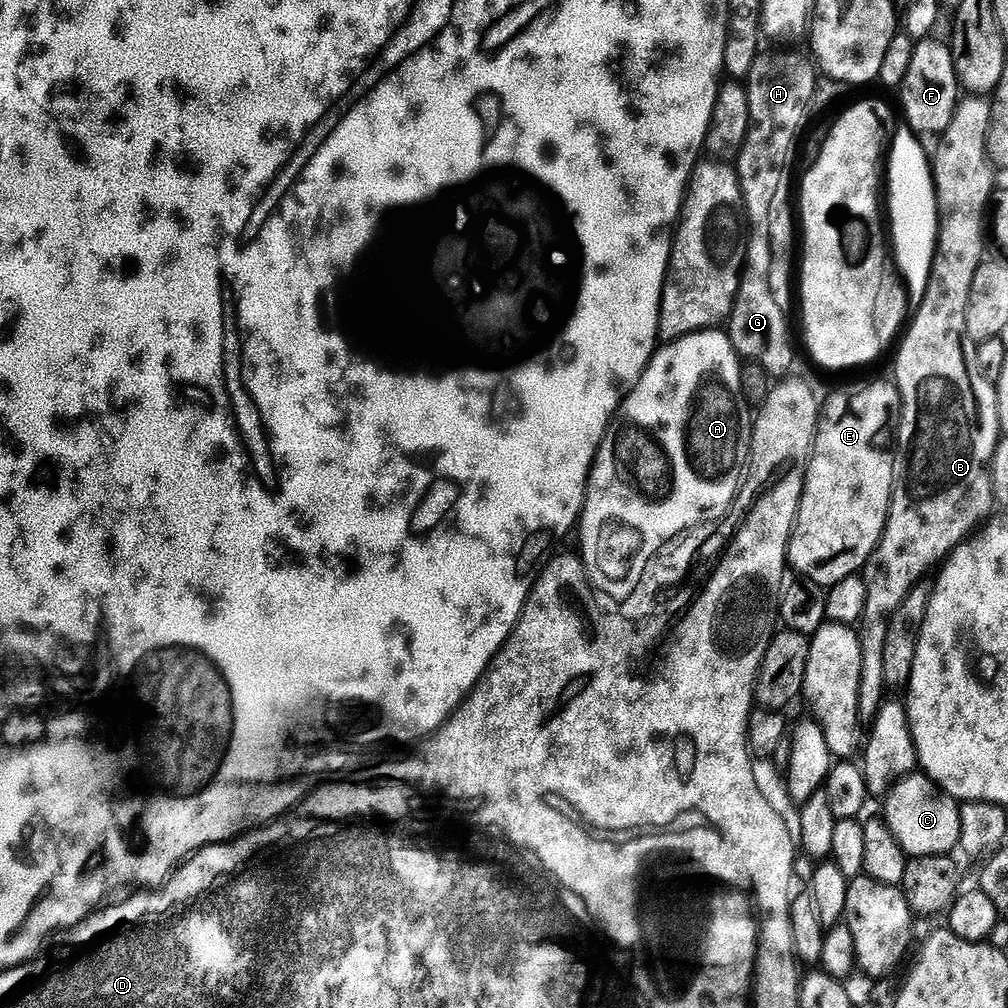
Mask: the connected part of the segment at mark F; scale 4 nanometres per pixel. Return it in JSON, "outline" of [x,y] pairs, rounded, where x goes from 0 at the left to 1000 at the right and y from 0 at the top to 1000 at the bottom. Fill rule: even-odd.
{"outline":[[[930,38],[914,40],[908,45],[906,58],[899,69],[896,83],[891,87],[893,103],[897,106],[900,126],[910,133],[929,131],[936,133],[942,125],[950,100],[954,95],[952,78],[948,76],[948,66],[944,49]]]}

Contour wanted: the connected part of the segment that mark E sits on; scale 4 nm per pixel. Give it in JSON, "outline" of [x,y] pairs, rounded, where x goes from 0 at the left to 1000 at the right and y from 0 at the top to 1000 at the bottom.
{"outline":[[[884,376],[865,377],[862,381],[845,381],[842,385],[833,385],[825,389],[815,401],[813,419],[810,422],[810,438],[806,440],[806,450],[802,453],[801,468],[798,472],[798,489],[794,505],[790,511],[790,520],[786,523],[786,533],[782,539],[782,559],[785,566],[790,566],[791,572],[814,581],[824,581],[835,577],[835,573],[850,570],[865,553],[865,548],[877,529],[881,517],[881,507],[885,501],[885,483],[889,477],[889,454],[887,451],[887,438],[891,433],[891,414],[893,412],[893,387]]]}

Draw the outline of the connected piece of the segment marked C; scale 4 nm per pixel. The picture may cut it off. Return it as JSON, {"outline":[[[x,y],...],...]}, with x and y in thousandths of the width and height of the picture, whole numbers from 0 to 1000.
{"outline":[[[908,766],[891,774],[882,783],[877,796],[877,814],[902,850],[941,848],[951,840],[951,795],[939,787],[935,787],[917,767]]]}

